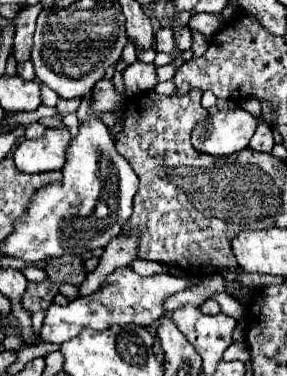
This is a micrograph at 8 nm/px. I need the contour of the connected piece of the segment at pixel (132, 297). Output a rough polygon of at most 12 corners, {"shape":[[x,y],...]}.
{"shape":[[128,266],[66,306],[52,304],[44,342],[84,328],[152,326],[188,276],[142,278]]}

